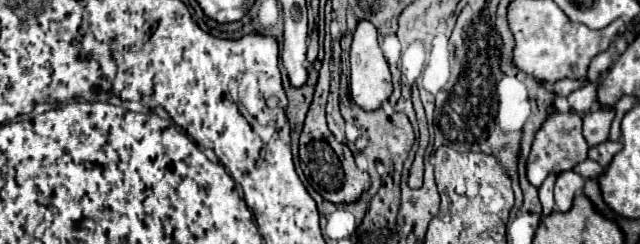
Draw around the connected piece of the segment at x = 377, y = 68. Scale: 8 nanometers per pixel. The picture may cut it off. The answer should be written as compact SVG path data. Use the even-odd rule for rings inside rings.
M360 20L356 32L354 32L354 42L350 50L350 66L352 66L352 78L350 78L350 94L352 100L362 108L362 110L378 110L382 102L386 102L392 96L392 76L388 70L388 62L378 46L376 38L376 28L368 20Z

